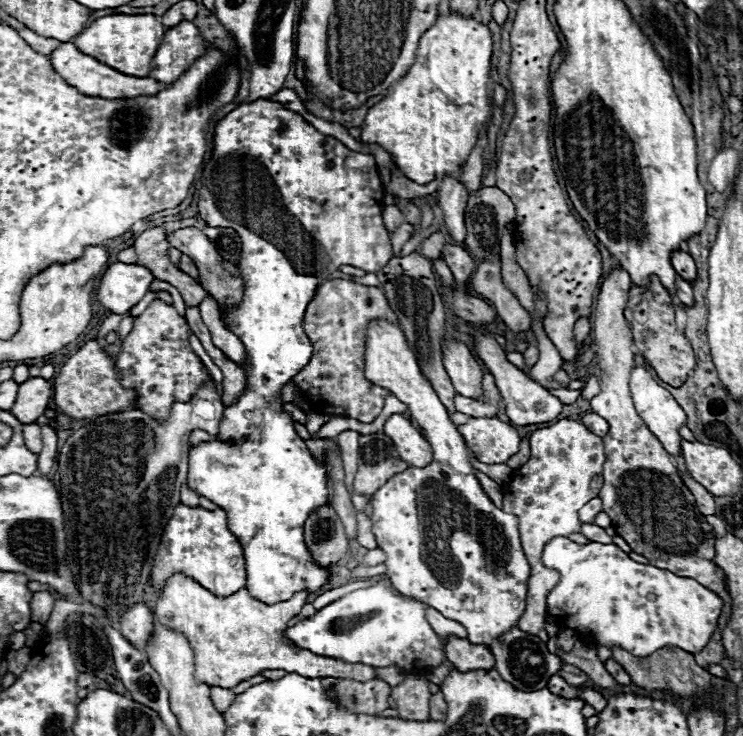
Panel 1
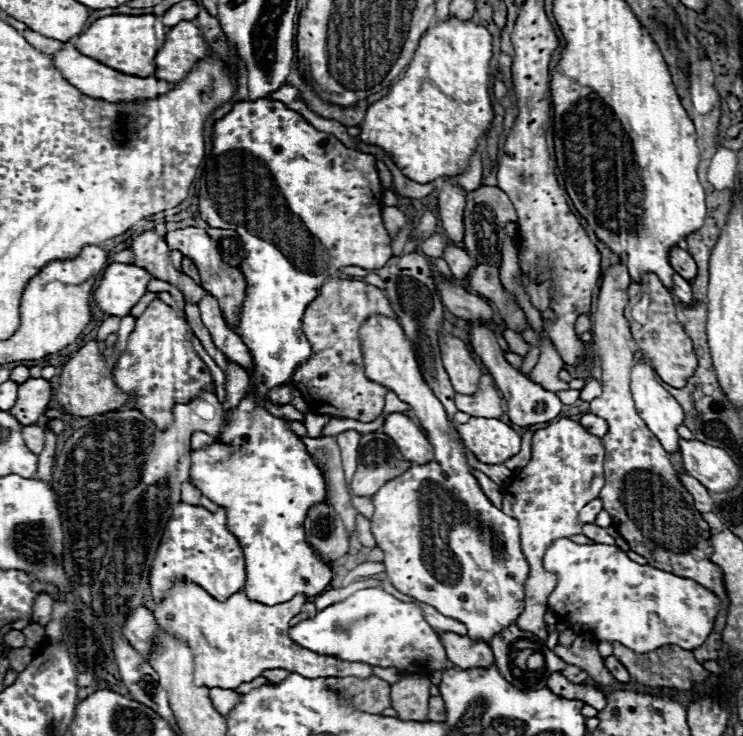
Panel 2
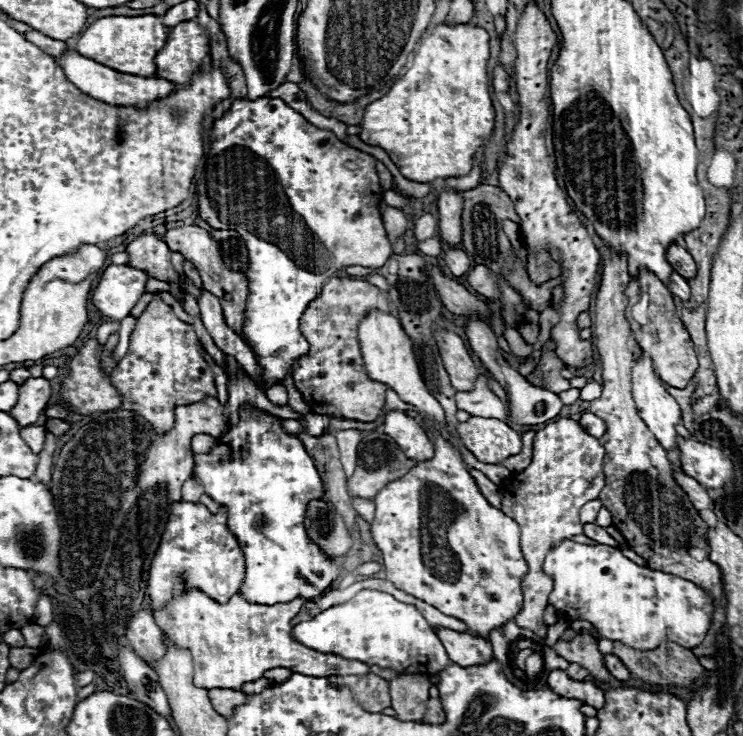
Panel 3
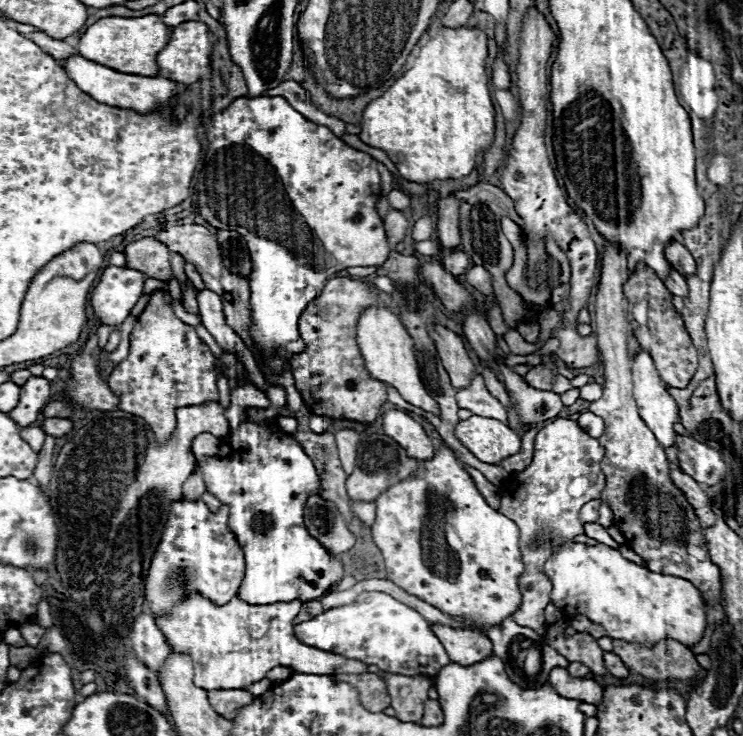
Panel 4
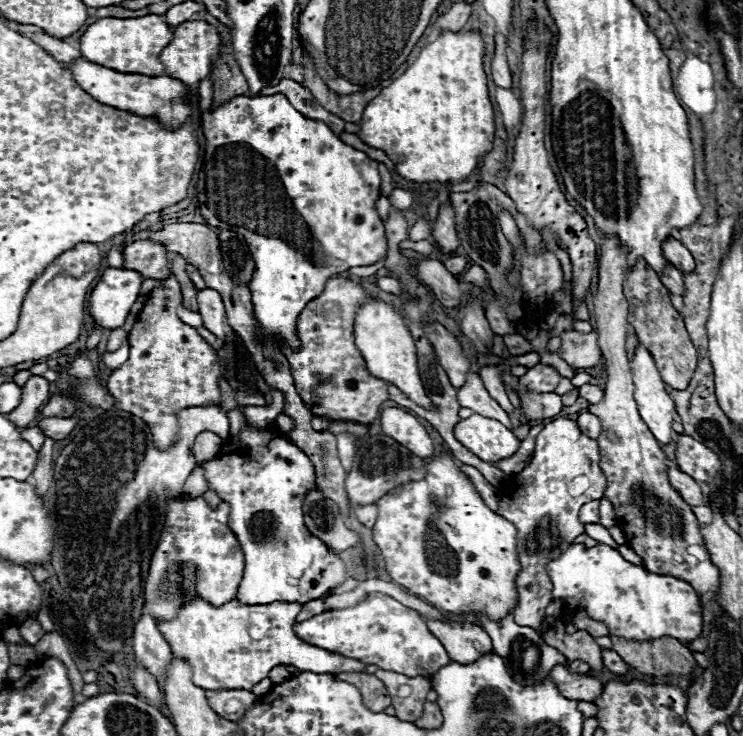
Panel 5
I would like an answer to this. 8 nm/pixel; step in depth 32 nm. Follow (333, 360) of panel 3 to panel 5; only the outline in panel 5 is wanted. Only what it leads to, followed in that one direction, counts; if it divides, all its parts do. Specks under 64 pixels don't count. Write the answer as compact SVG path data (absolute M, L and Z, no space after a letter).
M330 278L320 296L310 300L296 318L296 336L302 342L298 350L282 348L290 362L294 386L306 408L320 418L336 422L372 424L384 400L388 400L388 382L372 376L354 344L356 308L370 298L360 284L346 278Z

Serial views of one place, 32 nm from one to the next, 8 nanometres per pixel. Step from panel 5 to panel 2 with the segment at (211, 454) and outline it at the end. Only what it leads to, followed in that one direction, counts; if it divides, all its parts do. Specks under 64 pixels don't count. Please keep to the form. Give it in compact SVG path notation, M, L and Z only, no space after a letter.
M204 432L192 434L192 448L194 448L194 450L202 450L202 448L214 444L214 442L216 442L216 438L214 438L214 436L208 436L208 434L204 434Z

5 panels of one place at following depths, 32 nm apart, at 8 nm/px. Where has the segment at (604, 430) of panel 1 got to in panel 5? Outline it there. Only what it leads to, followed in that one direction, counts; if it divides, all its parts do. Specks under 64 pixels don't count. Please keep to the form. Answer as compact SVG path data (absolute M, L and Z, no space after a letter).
M582 412L582 414L580 414L580 418L578 418L578 428L580 428L580 432L582 432L584 436L588 436L588 438L596 438L596 436L600 436L600 432L602 432L602 424L600 424L598 416L594 416L594 414L590 414L590 412Z

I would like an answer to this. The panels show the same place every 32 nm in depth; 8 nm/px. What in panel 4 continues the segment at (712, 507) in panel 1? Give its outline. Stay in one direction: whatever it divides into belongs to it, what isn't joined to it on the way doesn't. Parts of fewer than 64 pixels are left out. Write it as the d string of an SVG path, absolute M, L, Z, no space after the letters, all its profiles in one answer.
M672 468L672 470L670 470L670 478L672 478L674 486L684 492L686 500L688 500L694 508L702 508L702 506L708 506L708 504L710 504L708 496L702 492L702 488L698 486L698 482L692 480L688 474L684 474L680 468Z

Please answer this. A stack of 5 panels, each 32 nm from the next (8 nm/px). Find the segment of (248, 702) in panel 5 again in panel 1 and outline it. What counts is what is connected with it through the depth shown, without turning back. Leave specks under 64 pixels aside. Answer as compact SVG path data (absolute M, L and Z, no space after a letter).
M212 686L210 688L210 698L212 698L212 702L214 702L218 712L226 712L232 706L232 702L236 700L236 694L232 690L228 690L228 688Z

